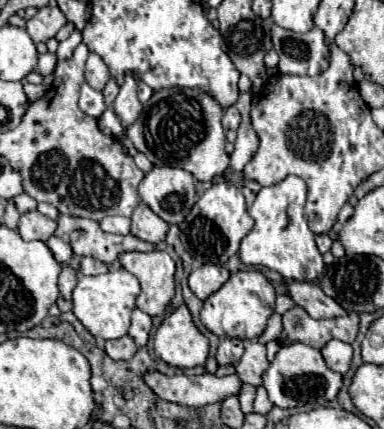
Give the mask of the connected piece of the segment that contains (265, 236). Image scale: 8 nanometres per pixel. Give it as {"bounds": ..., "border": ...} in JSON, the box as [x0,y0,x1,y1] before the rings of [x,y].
{"bounds":[239,176,325,282],"border":[[[287,176],[281,184],[259,190],[253,206],[249,208],[255,226],[241,240],[239,248],[239,258],[243,264],[267,266],[287,280],[303,280],[303,282],[317,280],[325,264],[321,252],[315,246],[315,234],[309,230],[307,220],[303,216],[305,198],[307,198],[307,184],[299,176]]]}

